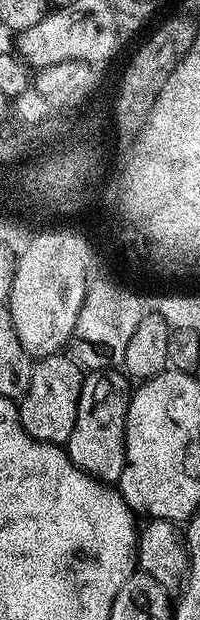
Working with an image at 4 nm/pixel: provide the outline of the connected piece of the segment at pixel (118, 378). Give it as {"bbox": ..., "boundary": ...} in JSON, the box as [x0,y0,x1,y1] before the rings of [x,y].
{"bbox":[67,368,130,483],"boundary":[[[116,368],[92,370],[82,380],[79,411],[67,442],[67,452],[84,473],[101,483],[120,482],[121,472],[125,470],[125,420],[130,396],[130,378]]]}

